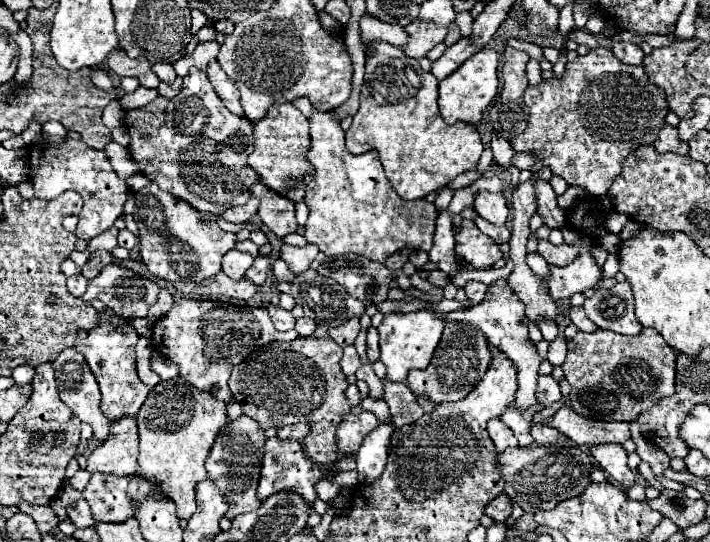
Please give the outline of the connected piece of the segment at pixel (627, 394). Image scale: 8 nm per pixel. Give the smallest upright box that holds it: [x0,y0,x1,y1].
[563,328,675,422]

